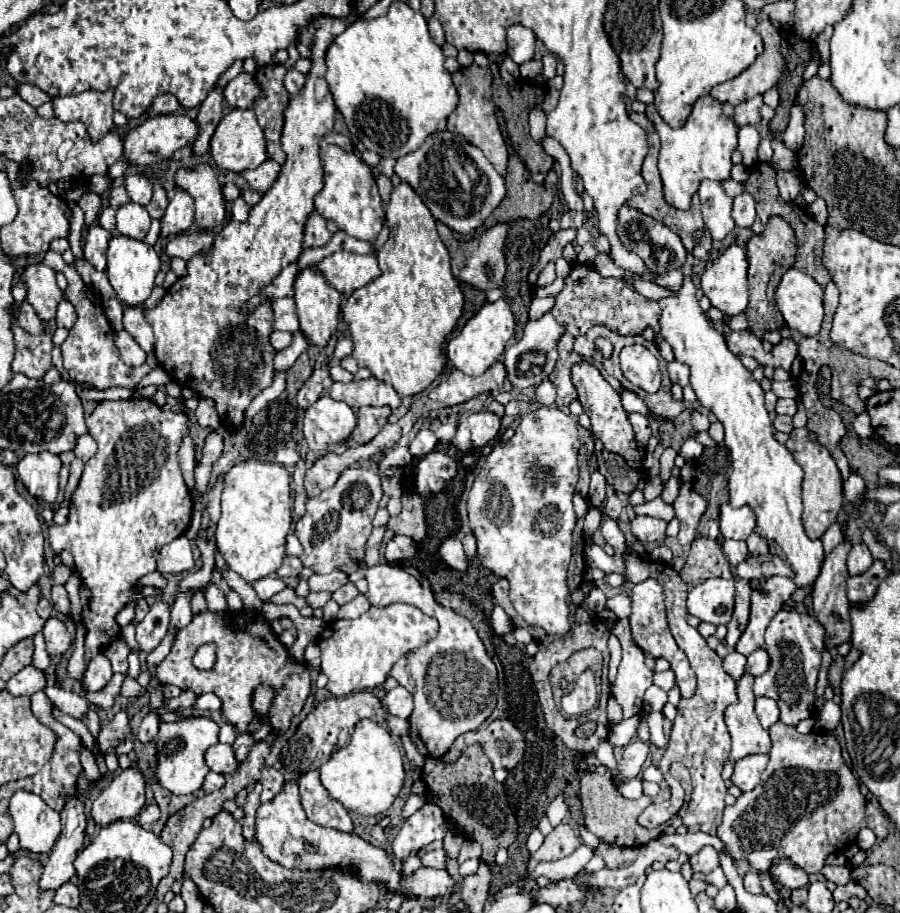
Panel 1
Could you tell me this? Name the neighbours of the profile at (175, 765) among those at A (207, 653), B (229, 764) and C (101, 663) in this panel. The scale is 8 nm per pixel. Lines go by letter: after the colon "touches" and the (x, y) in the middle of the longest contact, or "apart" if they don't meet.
A: apart
B: touches (204, 756)
C: apart

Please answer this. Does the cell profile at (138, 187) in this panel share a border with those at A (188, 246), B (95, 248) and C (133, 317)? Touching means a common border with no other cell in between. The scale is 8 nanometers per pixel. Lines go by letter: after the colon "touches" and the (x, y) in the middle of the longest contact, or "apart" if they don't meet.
A: apart
B: apart
C: apart

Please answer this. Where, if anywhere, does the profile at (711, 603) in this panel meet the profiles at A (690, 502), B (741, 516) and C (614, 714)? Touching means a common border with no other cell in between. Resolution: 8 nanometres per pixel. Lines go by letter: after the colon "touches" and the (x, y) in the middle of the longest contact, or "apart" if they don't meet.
A: apart
B: apart
C: apart

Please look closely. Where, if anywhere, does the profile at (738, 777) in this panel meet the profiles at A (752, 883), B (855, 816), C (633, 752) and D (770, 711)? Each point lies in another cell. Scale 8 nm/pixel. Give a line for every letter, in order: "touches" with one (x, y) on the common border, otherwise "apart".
A: apart
B: touches (761, 775)
C: apart
D: apart

